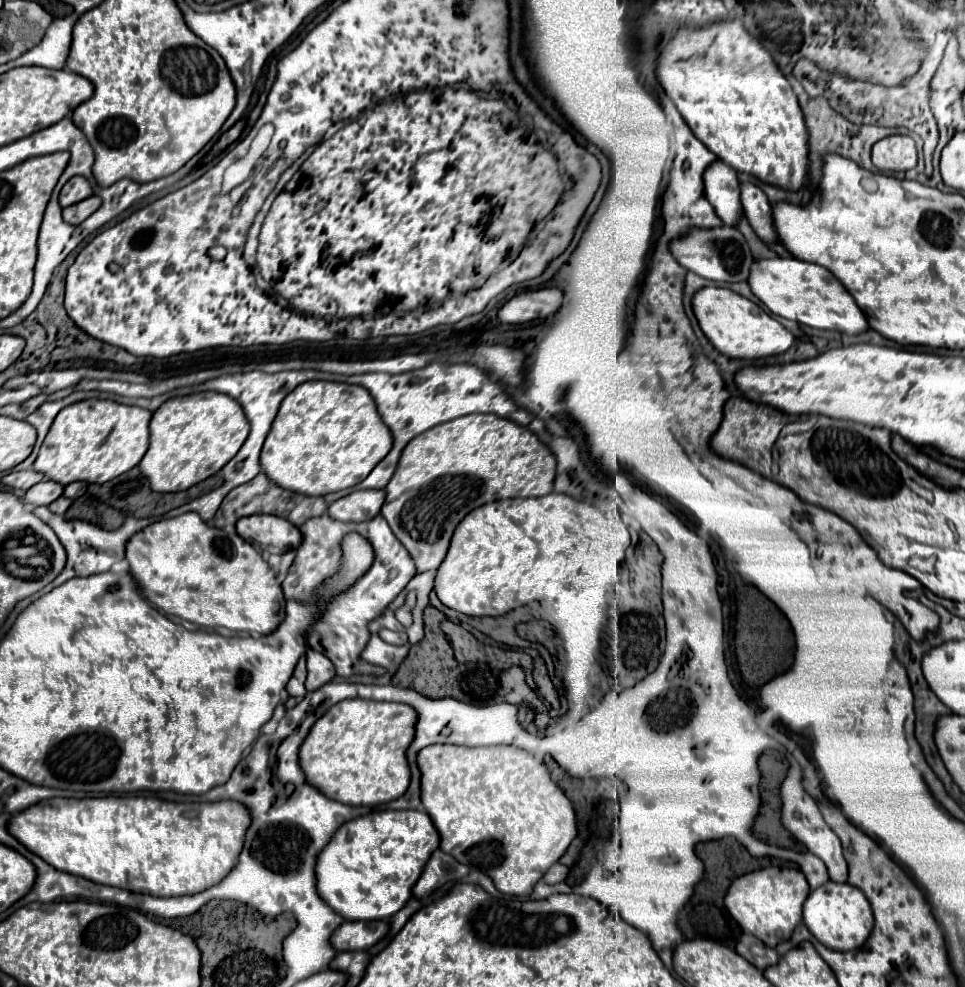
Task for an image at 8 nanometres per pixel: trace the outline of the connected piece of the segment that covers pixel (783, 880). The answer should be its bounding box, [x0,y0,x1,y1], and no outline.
[724,866,808,948]

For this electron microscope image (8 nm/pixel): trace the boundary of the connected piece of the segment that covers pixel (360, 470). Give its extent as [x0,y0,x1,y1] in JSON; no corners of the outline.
[260,380,392,496]

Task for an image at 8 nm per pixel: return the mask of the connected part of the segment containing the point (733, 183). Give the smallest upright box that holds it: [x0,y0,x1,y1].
[704,160,740,226]

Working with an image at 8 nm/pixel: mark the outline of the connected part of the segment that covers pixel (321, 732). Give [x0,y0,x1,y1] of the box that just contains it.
[300,700,416,806]

